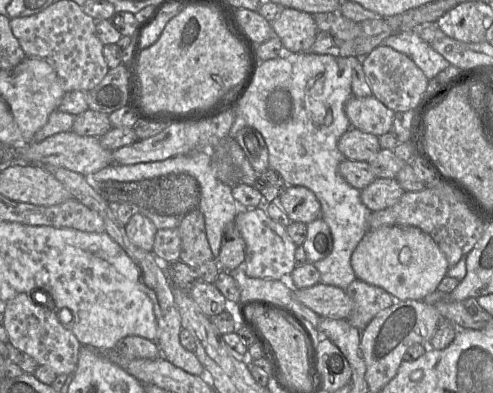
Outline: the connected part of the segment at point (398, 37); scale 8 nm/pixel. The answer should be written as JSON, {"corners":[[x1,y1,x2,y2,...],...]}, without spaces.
{"corners":[[414,31,394,33,386,38,381,45,406,54,429,80,451,65]]}

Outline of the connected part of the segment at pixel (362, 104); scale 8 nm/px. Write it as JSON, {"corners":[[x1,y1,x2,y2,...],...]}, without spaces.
{"corners":[[353,95,345,104,345,114,351,127,376,136,390,131,395,113,373,95,368,97]]}

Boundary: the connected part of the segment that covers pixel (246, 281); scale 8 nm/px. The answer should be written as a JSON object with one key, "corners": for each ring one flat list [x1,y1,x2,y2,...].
{"corners":[[244,262,230,271,230,274,240,287,240,313,243,313,249,304,274,306,297,315,305,323,317,328,320,316,296,300,294,291,281,280,251,278,245,272]]}

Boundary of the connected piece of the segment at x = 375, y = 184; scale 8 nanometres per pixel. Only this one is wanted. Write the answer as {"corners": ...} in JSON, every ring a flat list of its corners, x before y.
{"corners":[[376,178,360,191,360,198,374,212,393,206,404,192,395,178]]}

